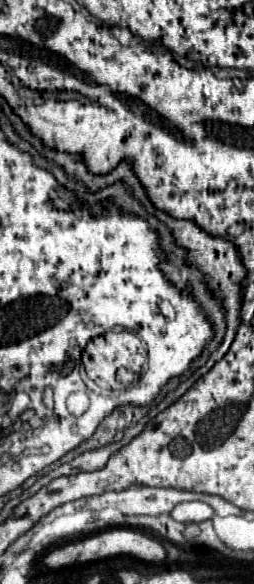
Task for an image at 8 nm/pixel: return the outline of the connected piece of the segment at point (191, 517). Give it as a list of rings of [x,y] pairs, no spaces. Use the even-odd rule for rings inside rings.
[[[183,502],[177,504],[169,516],[177,522],[203,522],[213,516],[213,510],[205,502]]]

